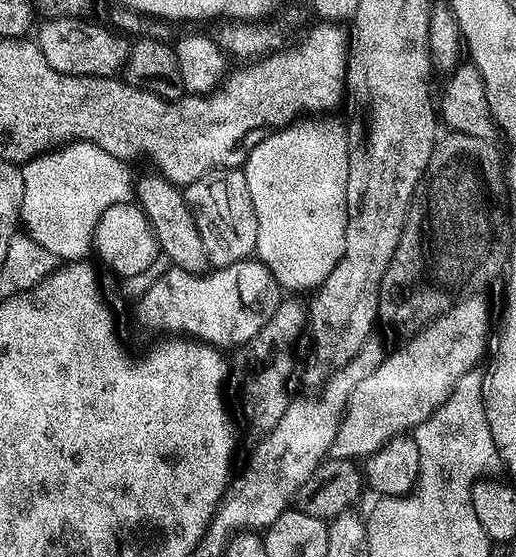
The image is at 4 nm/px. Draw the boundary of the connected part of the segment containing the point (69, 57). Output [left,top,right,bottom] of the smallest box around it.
[35,17,131,78]

